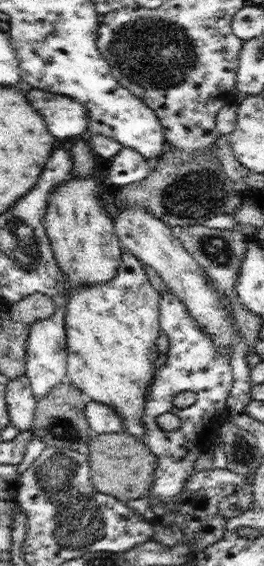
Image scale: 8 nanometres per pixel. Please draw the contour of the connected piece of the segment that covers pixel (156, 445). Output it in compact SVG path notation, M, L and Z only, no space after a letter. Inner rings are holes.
M170 290L165 292L159 302L159 327L161 332L168 336L169 351L166 355L166 362L157 371L152 386L146 393L146 404L141 421L145 426L146 436L144 442L149 450L157 458L157 468L155 480L151 486L149 494L154 494L156 500L162 500L166 503L166 509L173 509L176 505L176 497L183 491L186 481L195 471L195 464L203 453L211 450L216 440L218 440L220 428L225 419L230 415L227 408L227 398L230 394L233 382L233 368L231 367L231 355L217 349L215 342L210 335L207 335L203 328L197 323L197 320L188 312L183 300L180 300L176 294ZM183 390L192 390L196 392L196 402L186 408L177 408L172 403L174 397ZM172 412L180 417L182 426L176 430L166 431L156 423L156 416Z

